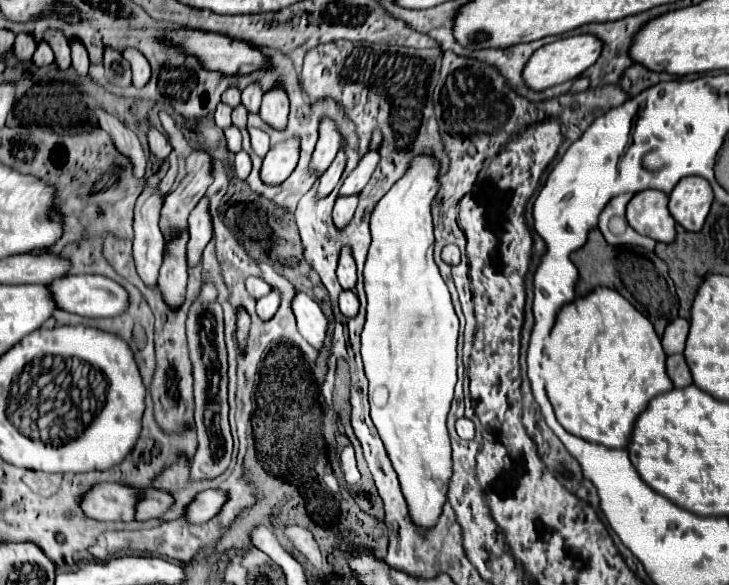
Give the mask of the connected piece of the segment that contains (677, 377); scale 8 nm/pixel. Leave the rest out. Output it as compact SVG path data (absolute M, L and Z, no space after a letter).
M680 353L670 355L670 357L666 359L666 371L668 371L668 377L672 379L672 383L674 383L676 389L678 389L678 387L686 387L686 385L692 383L692 379L690 379L690 369L688 369L688 365L686 365L686 359L684 359L684 355L680 355Z

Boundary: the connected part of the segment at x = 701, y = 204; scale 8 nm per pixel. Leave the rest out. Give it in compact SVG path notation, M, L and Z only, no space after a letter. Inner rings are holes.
M684 177L670 193L670 213L686 231L700 231L712 205L712 187L704 177Z

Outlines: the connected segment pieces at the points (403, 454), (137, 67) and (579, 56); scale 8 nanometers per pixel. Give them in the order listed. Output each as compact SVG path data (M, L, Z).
M418 155L414 163L410 165L410 171L380 199L378 207L372 213L370 219L370 231L372 231L372 245L368 251L368 259L364 265L364 287L368 295L368 313L366 313L366 325L362 331L362 359L364 359L364 369L366 377L370 381L370 417L374 425L378 425L378 433L386 445L388 457L398 473L402 493L408 501L410 507L410 517L414 519L416 525L422 527L432 527L434 521L438 521L438 515L442 513L442 503L446 501L448 485L450 485L450 475L452 475L452 449L450 449L450 437L446 429L446 415L450 411L450 403L454 397L454 385L456 385L456 339L458 339L458 317L454 313L452 301L450 301L450 291L440 277L440 271L432 259L432 247L434 247L434 235L432 235L432 215L430 215L430 203L438 191L438 161L432 155Z
M126 49L124 51L124 59L130 61L132 65L132 75L134 75L134 87L144 87L150 81L150 63L146 61L146 57L136 51L136 49Z
M574 35L574 37L564 37L554 43L548 43L538 51L534 51L534 55L528 59L522 71L526 87L530 87L532 91L544 91L564 81L572 81L598 59L600 51L602 51L602 43L598 43L598 39L594 39L592 35Z

